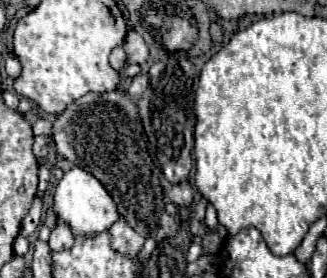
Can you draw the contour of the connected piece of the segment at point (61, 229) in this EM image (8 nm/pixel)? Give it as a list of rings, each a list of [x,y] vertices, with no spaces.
[[[58,221],[56,227],[50,233],[50,249],[52,251],[62,251],[62,249],[70,249],[70,245],[74,243],[74,235],[70,231],[70,227],[64,221]]]

